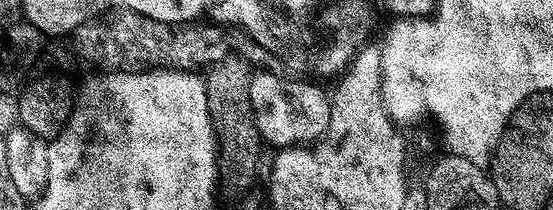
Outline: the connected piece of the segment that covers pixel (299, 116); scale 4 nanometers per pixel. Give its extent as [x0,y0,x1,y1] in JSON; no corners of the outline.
[250,72,332,148]

